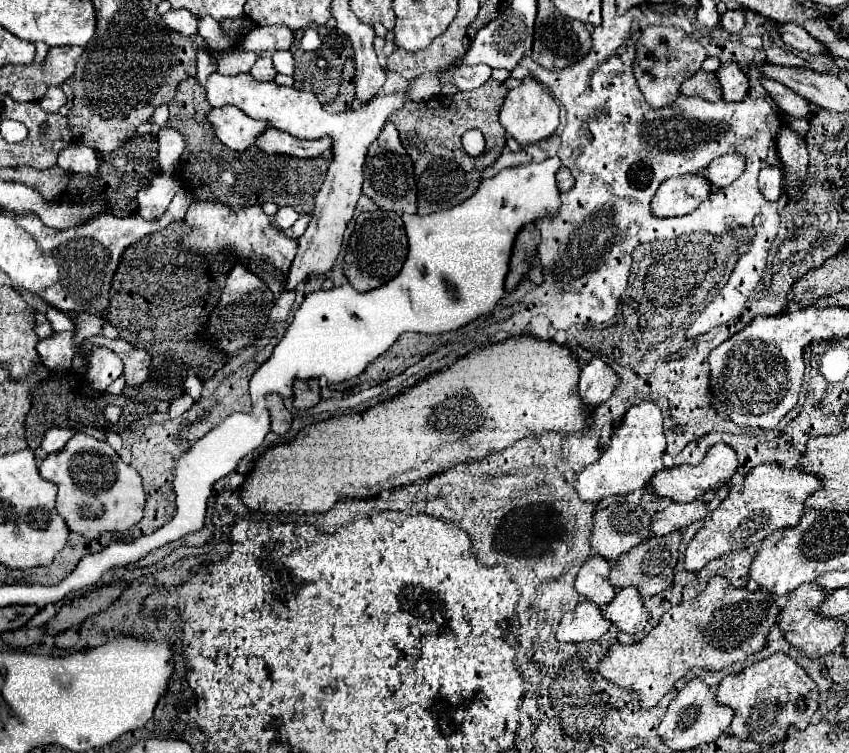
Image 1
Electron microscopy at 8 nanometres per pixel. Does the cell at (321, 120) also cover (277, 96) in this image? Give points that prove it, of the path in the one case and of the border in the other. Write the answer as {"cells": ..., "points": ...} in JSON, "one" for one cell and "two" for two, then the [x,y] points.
{"cells":"one","points":[[277,105]]}

